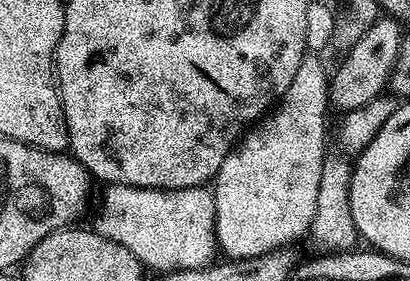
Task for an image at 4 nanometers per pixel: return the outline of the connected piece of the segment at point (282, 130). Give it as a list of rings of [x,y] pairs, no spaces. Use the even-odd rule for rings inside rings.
[[[307,55],[303,59],[303,63],[299,63],[299,71],[295,71],[295,79],[291,79],[291,87],[287,87],[287,91],[281,96],[275,108],[268,115],[256,122],[238,140],[236,146],[229,152],[228,157],[223,159],[223,163],[219,167],[215,184],[212,186],[211,192],[215,199],[215,231],[217,232],[217,247],[226,258],[234,261],[250,261],[253,257],[263,257],[271,253],[284,250],[284,245],[289,245],[292,241],[297,241],[306,236],[312,227],[312,219],[315,218],[316,199],[319,194],[319,179],[323,170],[323,161],[325,150],[327,148],[327,140],[325,141],[325,116],[331,113],[331,102],[329,99],[329,83],[331,80],[330,70],[325,70],[325,65],[320,61],[322,59],[317,55]]]

